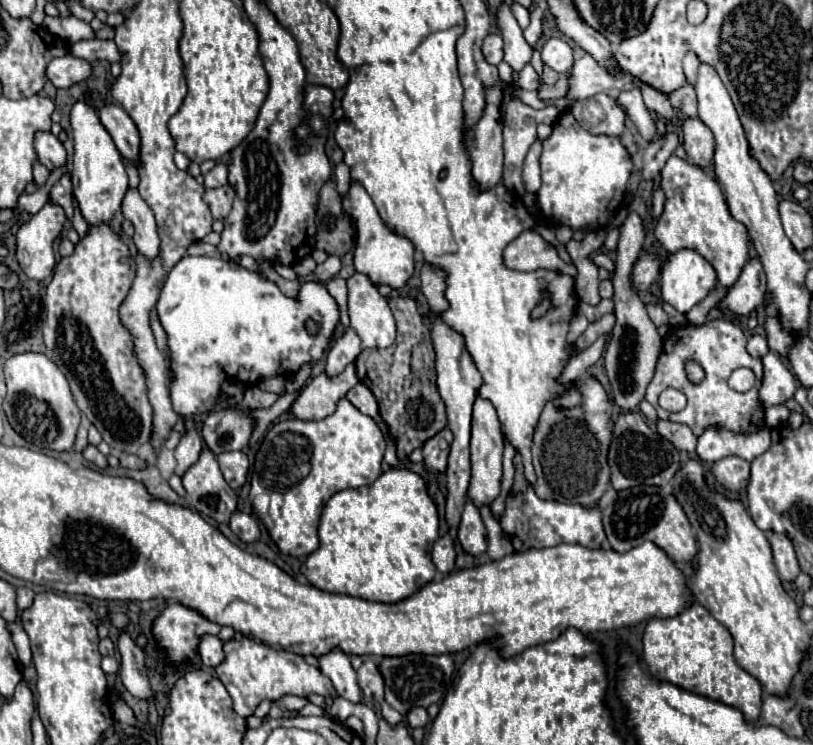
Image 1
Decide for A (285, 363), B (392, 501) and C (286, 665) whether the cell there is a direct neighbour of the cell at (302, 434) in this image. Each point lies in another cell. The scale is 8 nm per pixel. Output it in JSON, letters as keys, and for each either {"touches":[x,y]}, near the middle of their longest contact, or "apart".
{"A":"apart","B":{"touches":[324,506]},"C":"apart"}

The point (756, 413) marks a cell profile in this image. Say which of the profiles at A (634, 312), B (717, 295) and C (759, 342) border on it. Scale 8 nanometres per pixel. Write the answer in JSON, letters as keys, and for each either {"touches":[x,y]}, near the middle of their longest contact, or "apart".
{"A":{"touches":[655,368]},"B":{"touches":[697,325]},"C":{"touches":[748,351]}}

